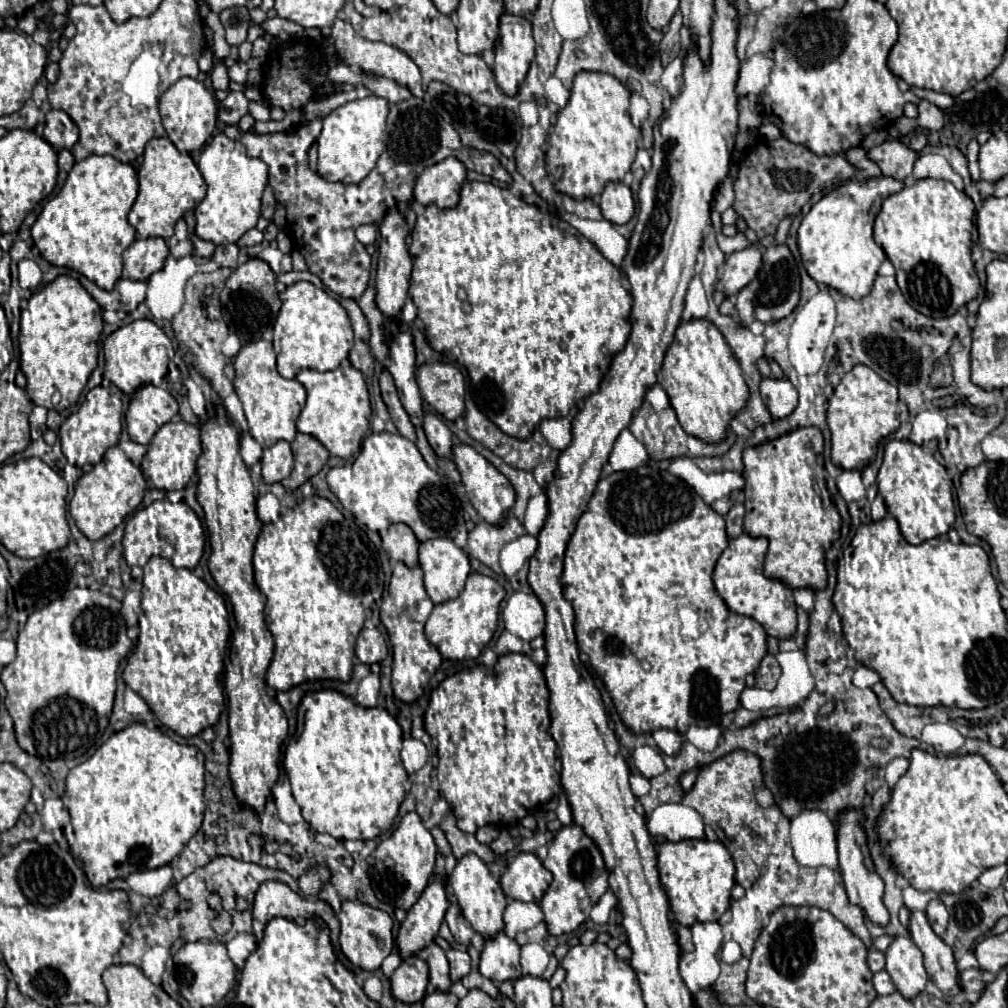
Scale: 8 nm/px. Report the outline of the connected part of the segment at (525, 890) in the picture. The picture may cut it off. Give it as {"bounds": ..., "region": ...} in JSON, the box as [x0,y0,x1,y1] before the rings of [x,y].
{"bounds":[500,852,552,902],"region":[[[532,852],[516,854],[500,880],[502,890],[512,900],[540,902],[552,882],[552,874],[544,868],[542,860]]]}

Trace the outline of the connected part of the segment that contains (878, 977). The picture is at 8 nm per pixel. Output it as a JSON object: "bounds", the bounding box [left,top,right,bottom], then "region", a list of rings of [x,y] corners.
{"bounds":[874,970,896,994],"region":[[[882,970],[882,972],[876,972],[876,974],[874,974],[874,988],[876,988],[876,992],[878,992],[878,994],[892,994],[892,992],[896,990],[886,970]]]}

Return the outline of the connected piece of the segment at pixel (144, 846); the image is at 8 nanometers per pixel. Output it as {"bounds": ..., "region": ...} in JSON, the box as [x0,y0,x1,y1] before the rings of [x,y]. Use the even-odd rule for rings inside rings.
{"bounds":[62,722,206,888],"region":[[[134,722],[126,730],[112,734],[94,756],[70,770],[62,800],[70,814],[70,822],[64,828],[70,852],[82,862],[90,884],[100,888],[110,880],[126,878],[132,872],[170,864],[198,832],[206,808],[204,754],[194,746],[174,742],[160,730],[150,730],[144,724]]]}

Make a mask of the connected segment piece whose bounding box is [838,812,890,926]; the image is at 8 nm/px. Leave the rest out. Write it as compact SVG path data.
M842 812L842 816L840 816L838 856L840 856L840 866L842 866L842 880L844 880L850 902L860 906L874 924L886 926L890 922L890 914L888 914L886 906L882 904L884 884L882 884L880 876L874 872L874 866L872 866L872 860L868 854L868 846L866 846L866 834L862 832L862 824L858 824L858 812Z

